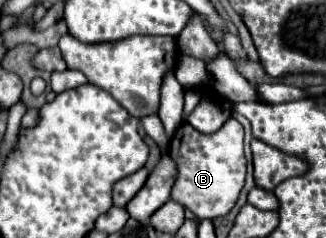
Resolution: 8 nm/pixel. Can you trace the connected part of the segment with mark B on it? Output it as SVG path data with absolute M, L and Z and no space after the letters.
M233 116L211 135L197 133L189 125L179 125L169 143L169 155L179 169L179 177L171 193L173 201L187 207L199 219L217 219L233 209L245 183L243 127Z

